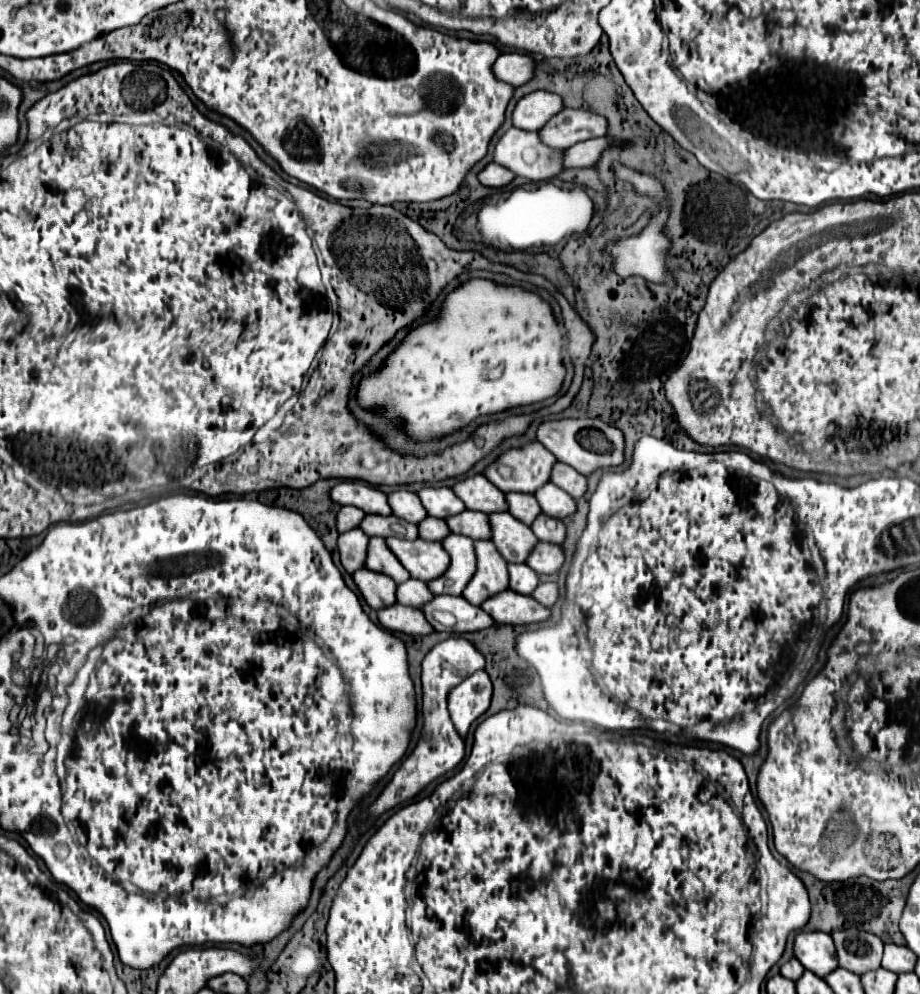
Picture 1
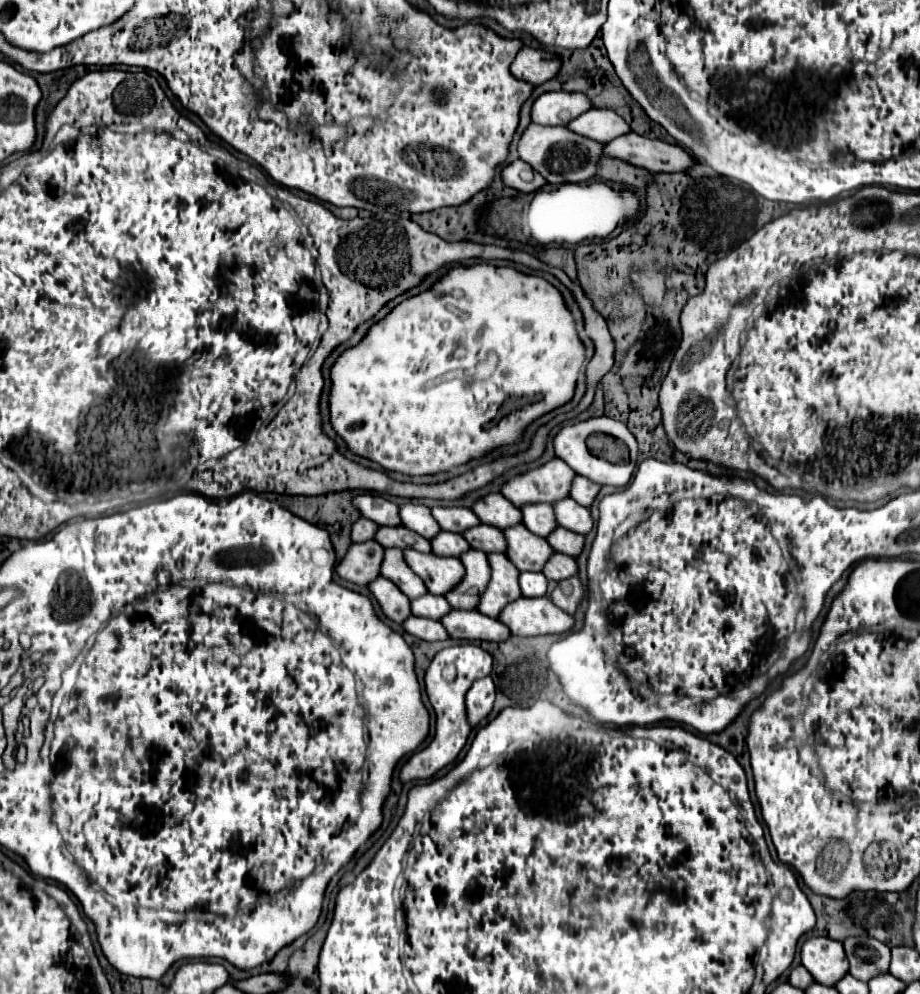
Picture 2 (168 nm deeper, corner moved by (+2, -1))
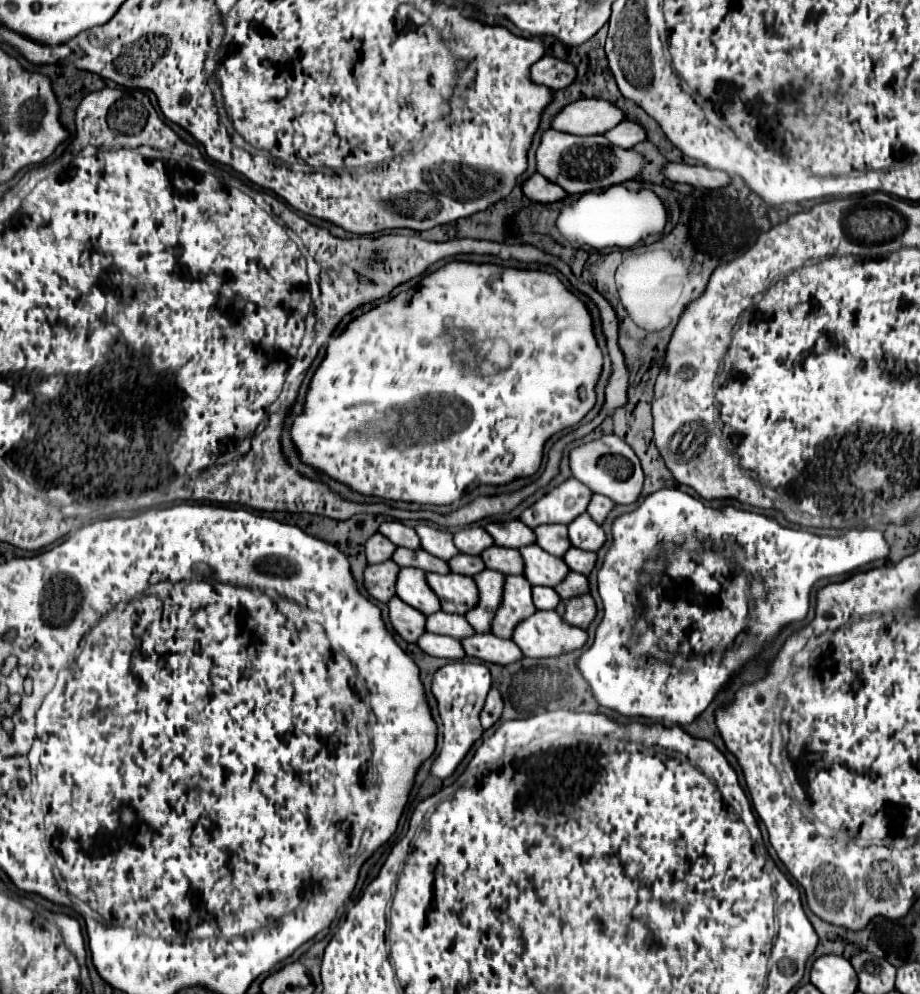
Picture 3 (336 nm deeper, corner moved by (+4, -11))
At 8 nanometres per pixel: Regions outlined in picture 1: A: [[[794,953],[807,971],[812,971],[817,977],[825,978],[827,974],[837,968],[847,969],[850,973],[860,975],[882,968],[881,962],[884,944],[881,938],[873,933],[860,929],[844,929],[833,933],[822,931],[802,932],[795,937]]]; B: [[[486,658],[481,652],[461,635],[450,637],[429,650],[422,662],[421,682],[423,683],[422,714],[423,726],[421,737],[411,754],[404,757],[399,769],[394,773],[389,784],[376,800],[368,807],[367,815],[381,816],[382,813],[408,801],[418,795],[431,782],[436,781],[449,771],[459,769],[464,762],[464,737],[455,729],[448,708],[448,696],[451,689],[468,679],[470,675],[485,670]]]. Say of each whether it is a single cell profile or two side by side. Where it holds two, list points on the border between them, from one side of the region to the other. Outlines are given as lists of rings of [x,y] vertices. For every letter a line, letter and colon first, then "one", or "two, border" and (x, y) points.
A: two, border (830, 934), (835, 951), (839, 967)
B: one

